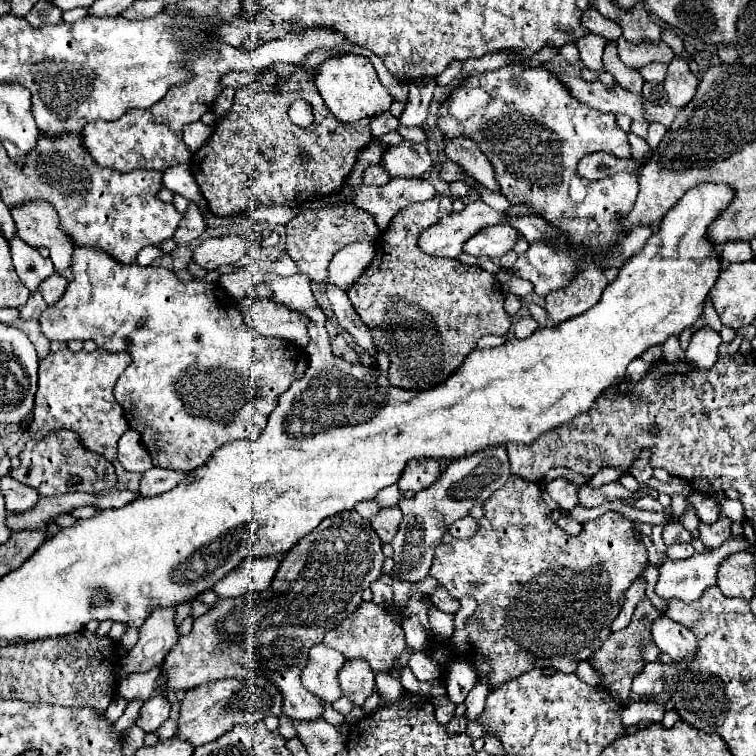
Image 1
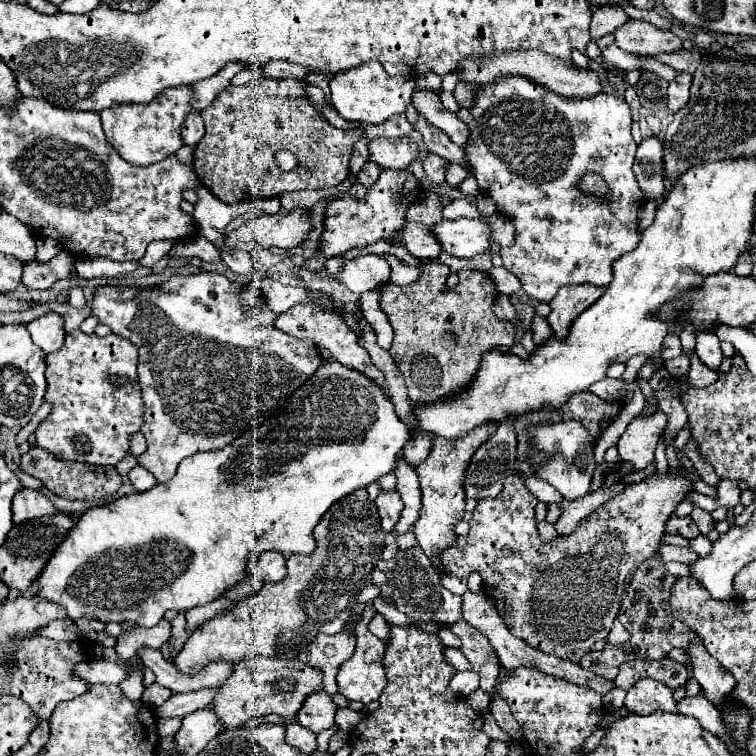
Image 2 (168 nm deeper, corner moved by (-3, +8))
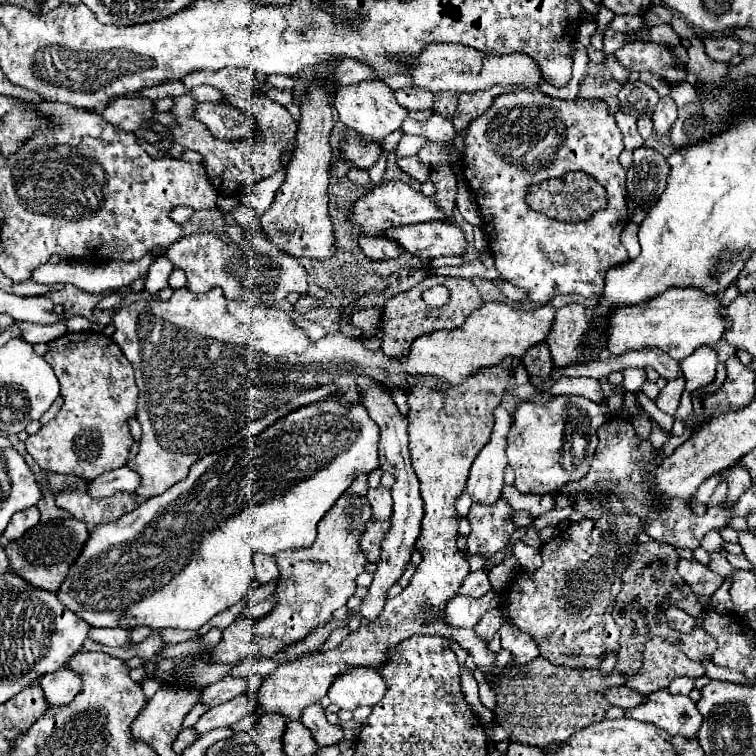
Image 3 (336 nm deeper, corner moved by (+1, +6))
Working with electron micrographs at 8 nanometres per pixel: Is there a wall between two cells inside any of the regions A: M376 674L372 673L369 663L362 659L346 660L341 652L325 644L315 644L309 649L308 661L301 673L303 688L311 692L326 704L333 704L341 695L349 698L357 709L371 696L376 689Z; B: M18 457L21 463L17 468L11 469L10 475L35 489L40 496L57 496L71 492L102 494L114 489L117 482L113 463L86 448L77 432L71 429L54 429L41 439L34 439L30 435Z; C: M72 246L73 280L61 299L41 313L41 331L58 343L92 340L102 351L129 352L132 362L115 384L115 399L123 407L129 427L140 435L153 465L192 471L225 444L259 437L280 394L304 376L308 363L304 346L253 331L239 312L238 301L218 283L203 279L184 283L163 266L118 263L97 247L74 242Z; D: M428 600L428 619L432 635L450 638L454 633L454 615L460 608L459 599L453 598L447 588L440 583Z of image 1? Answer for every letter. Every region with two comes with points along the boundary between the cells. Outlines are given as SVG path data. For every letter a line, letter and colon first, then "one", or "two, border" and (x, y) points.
A: two, border (346, 661), (337, 671), (337, 680), (342, 694)
B: one
C: one
D: two, border (429, 602), (431, 601), (441, 610), (453, 615)

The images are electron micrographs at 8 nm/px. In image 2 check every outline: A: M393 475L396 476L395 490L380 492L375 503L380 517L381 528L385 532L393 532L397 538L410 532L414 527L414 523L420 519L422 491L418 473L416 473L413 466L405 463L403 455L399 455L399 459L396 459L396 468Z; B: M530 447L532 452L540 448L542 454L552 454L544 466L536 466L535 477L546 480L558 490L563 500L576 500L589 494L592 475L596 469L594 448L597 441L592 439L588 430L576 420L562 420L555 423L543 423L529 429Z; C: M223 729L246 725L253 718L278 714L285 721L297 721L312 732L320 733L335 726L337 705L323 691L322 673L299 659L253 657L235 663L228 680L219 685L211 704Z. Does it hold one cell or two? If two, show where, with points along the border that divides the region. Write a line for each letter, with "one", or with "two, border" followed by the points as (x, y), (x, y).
A: two, border (395, 489), (403, 507), (399, 518), (394, 524), (393, 531)
B: one
C: two, border (322, 691), (314, 691), (303, 702), (295, 714), (295, 720)

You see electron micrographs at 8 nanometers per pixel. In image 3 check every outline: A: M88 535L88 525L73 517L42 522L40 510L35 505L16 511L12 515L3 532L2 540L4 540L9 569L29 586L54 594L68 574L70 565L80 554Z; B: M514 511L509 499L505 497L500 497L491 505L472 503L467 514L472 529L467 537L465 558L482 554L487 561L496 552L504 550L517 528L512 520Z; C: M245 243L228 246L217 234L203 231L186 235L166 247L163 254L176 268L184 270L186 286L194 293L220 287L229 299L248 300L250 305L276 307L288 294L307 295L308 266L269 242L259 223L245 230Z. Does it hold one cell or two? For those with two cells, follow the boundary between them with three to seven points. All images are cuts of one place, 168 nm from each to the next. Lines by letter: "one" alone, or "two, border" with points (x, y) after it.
A: two, border (41, 521), (34, 524), (12, 541), (7, 540), (4, 542)
B: one
C: one

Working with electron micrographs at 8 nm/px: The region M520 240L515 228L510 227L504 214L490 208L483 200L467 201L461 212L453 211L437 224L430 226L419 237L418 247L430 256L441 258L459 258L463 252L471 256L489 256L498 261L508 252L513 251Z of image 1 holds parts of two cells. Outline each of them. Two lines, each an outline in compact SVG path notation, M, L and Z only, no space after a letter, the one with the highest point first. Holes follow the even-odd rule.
M483 200L467 201L461 212L453 211L419 237L418 247L430 256L459 258L465 242L486 226L506 222L504 214L490 208Z
M507 221L493 226L486 226L475 236L465 242L463 251L471 256L489 256L498 261L508 252L513 251L520 240L515 228L510 227Z

